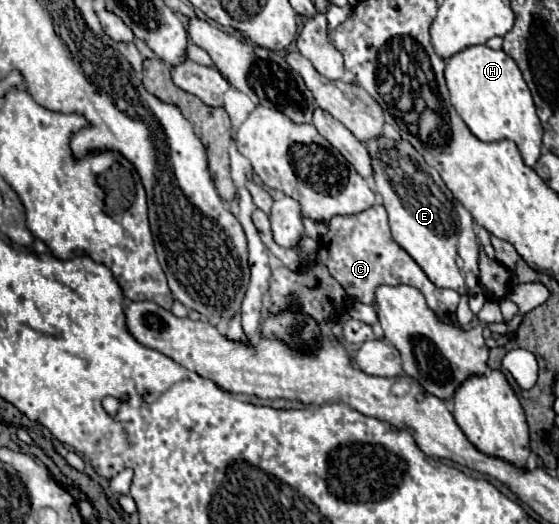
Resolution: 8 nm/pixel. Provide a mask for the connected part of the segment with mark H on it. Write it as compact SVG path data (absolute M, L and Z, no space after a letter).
M472 45L446 59L444 77L450 91L450 103L468 129L480 141L514 141L524 163L534 167L542 155L542 125L516 61L502 49L494 51L488 45Z

